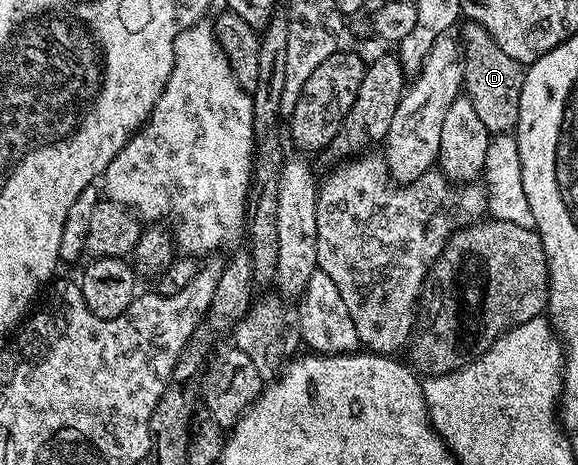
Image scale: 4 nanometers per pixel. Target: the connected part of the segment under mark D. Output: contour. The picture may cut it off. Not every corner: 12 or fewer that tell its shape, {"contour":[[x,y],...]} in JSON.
{"contour":[[460,24],[463,87],[490,136],[516,132],[526,68]]}

